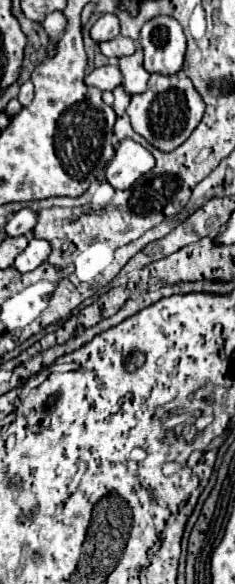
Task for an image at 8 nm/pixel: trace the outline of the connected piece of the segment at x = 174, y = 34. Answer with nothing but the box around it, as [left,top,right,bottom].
[140,16,186,74]

